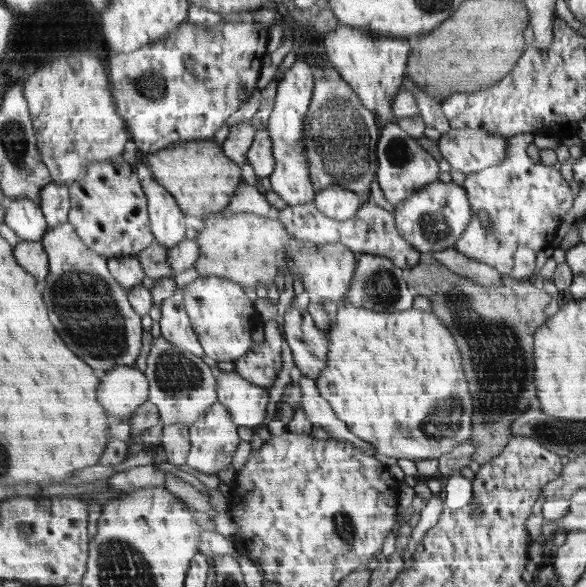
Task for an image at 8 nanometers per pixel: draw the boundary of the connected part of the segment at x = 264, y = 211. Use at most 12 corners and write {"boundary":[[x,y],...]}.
{"boundary":[[243,182],[224,216],[250,212],[275,217],[266,195]]}

